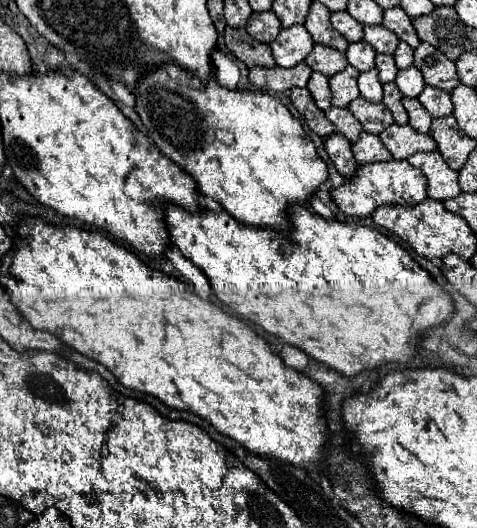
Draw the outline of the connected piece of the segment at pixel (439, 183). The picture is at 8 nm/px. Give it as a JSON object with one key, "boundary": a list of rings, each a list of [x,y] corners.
{"boundary":[[[418,152],[408,158],[414,168],[420,168],[428,178],[428,196],[436,200],[456,198],[460,194],[458,172],[452,170],[440,152]]]}

